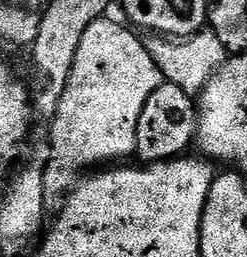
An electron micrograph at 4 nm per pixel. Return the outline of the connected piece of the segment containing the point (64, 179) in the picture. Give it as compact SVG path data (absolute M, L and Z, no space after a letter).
M101 18L86 26L86 34L82 34L82 42L78 42L78 54L74 54L68 85L60 99L56 116L50 122L52 144L48 148L48 159L44 165L45 206L48 210L59 209L68 193L85 174L113 162L127 161L124 159L135 153L138 118L142 118L142 110L150 94L154 94L154 90L165 83L164 75L158 66L154 66L154 58L150 58L147 43L143 39L139 40L131 27L123 28L118 21L108 19Z

